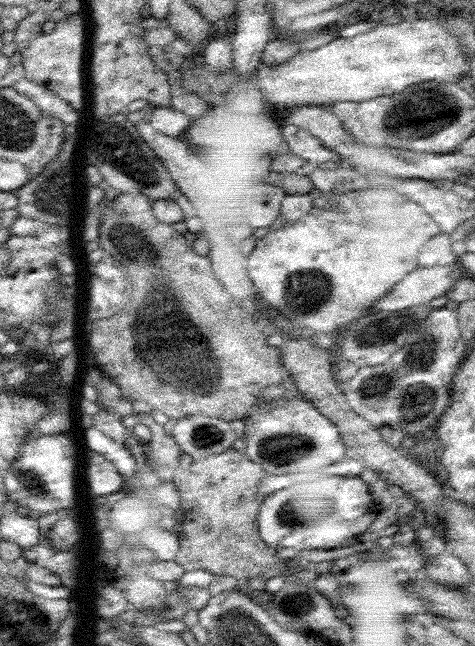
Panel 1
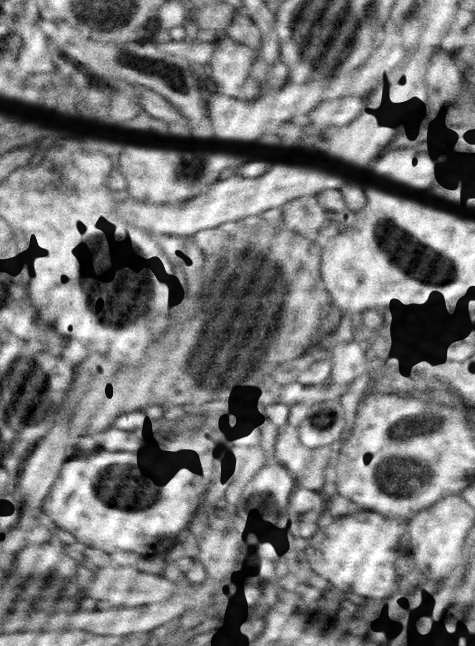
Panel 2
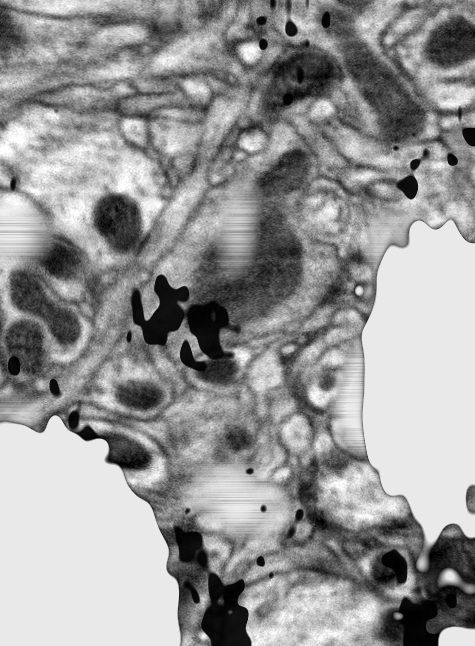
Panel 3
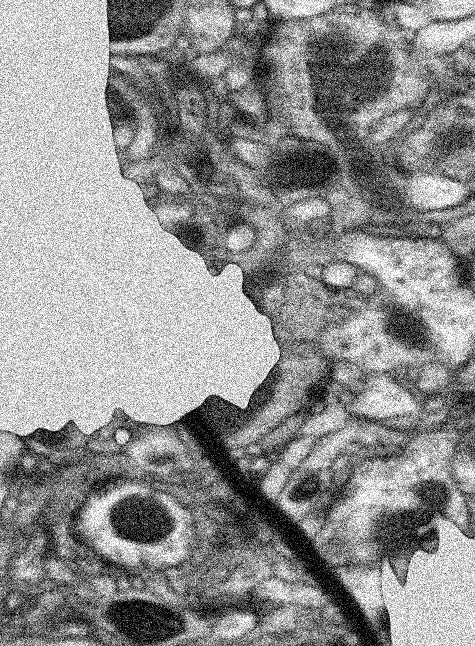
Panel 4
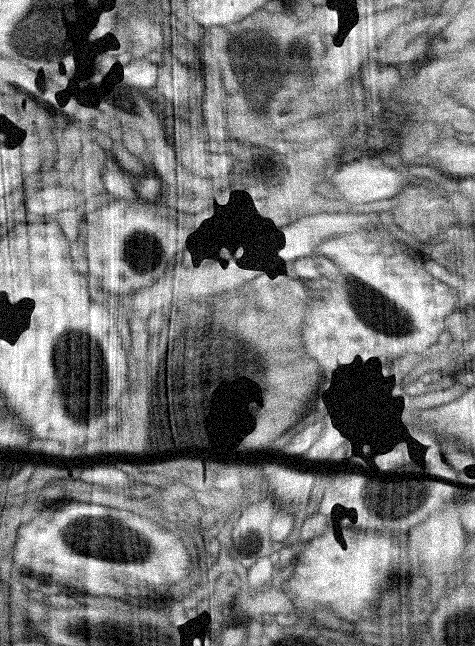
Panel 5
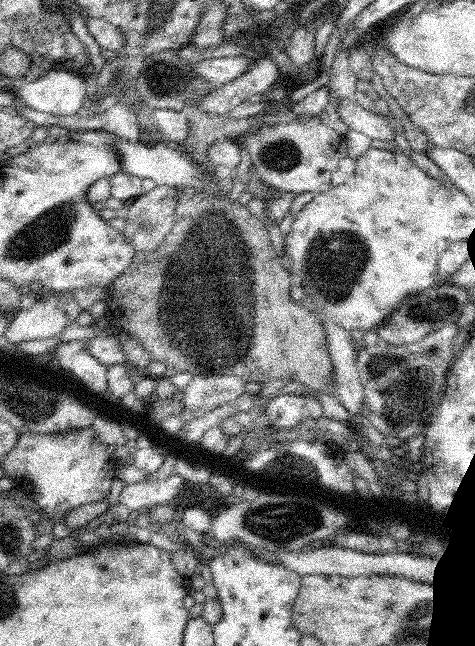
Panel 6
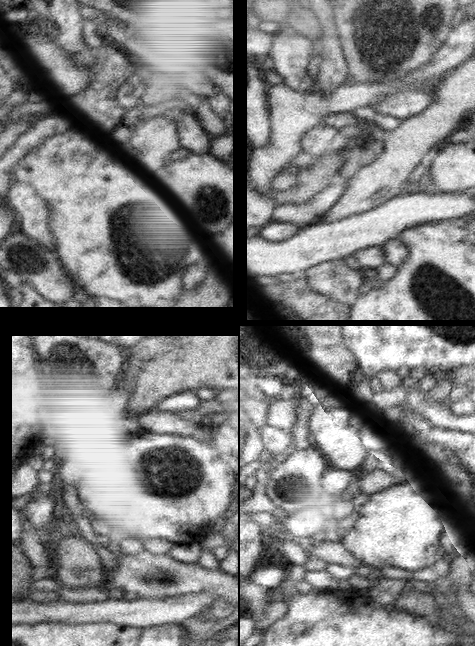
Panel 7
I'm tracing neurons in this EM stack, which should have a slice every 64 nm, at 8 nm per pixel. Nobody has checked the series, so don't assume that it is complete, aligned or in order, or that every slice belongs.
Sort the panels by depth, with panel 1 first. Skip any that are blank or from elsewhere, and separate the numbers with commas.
1, 3, 4, 6, 5, 7, 2

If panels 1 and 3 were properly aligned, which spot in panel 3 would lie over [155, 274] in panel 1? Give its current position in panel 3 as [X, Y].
[267, 203]

